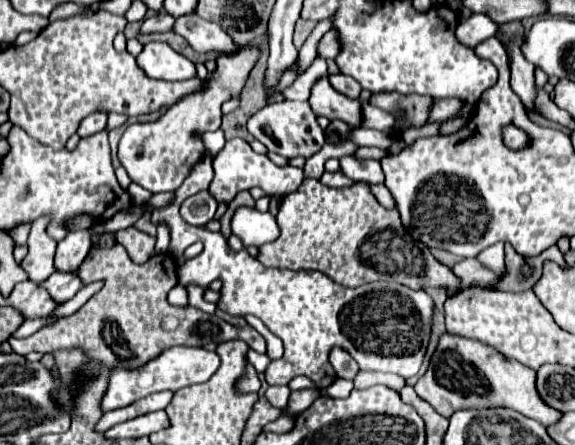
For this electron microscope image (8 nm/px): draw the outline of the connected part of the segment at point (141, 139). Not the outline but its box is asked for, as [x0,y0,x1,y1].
[118,44,260,194]

